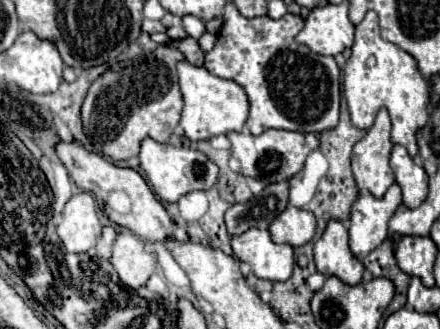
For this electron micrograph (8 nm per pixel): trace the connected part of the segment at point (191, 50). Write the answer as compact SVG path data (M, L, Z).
M185 36L185 38L179 38L179 40L167 42L167 46L175 46L177 50L181 50L183 56L185 56L185 60L189 64L195 64L195 66L201 66L203 64L203 50L199 48L199 44L197 44L195 38Z

